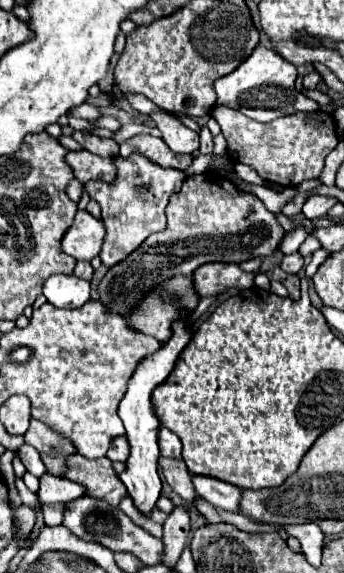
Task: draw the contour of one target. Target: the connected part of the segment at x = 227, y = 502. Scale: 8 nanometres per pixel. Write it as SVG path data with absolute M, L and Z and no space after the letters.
M192 476L194 488L198 496L210 502L218 510L240 512L240 488L230 488L230 484L222 484L220 480L210 480L208 476Z

